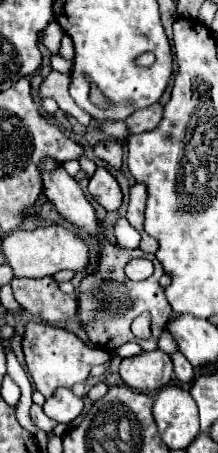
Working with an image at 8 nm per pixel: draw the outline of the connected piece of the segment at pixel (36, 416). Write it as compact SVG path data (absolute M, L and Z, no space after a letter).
M32 404L30 416L32 416L32 422L34 422L40 430L44 430L44 432L52 432L54 426L56 426L56 422L54 422L52 418L48 418L48 416L42 412L42 406L38 406L38 404Z

